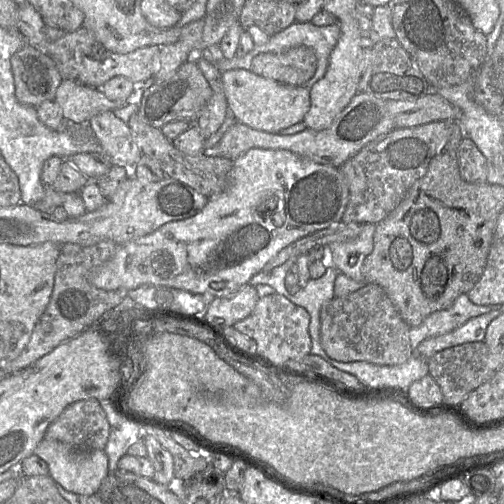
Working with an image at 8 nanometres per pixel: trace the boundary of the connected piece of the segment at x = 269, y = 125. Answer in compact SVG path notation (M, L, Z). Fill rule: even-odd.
M235 69L223 72L222 84L227 105L236 121L263 132L278 134L279 131L303 121L310 108L310 89L280 84L250 70Z

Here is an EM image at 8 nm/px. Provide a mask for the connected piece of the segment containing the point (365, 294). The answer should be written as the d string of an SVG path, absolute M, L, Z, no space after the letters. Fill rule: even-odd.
M368 283L345 297L334 297L324 304L320 311L320 338L327 355L340 362L365 361L377 365L397 365L404 363L413 355L409 339L410 326L401 318L399 312L385 293L374 283Z

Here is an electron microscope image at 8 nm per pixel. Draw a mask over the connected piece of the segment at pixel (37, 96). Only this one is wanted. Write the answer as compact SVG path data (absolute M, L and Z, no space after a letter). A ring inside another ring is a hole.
M26 44L11 57L11 68L14 77L15 96L21 104L37 107L44 101L55 99L62 75L55 61L46 52Z

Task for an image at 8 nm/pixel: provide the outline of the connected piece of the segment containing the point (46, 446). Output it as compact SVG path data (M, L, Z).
M44 438L35 448L34 454L38 455L48 464L49 475L56 484L60 484L66 490L77 495L92 496L93 494L97 493L101 486L102 480L104 480L109 473L108 456L104 449L78 450L68 444Z

